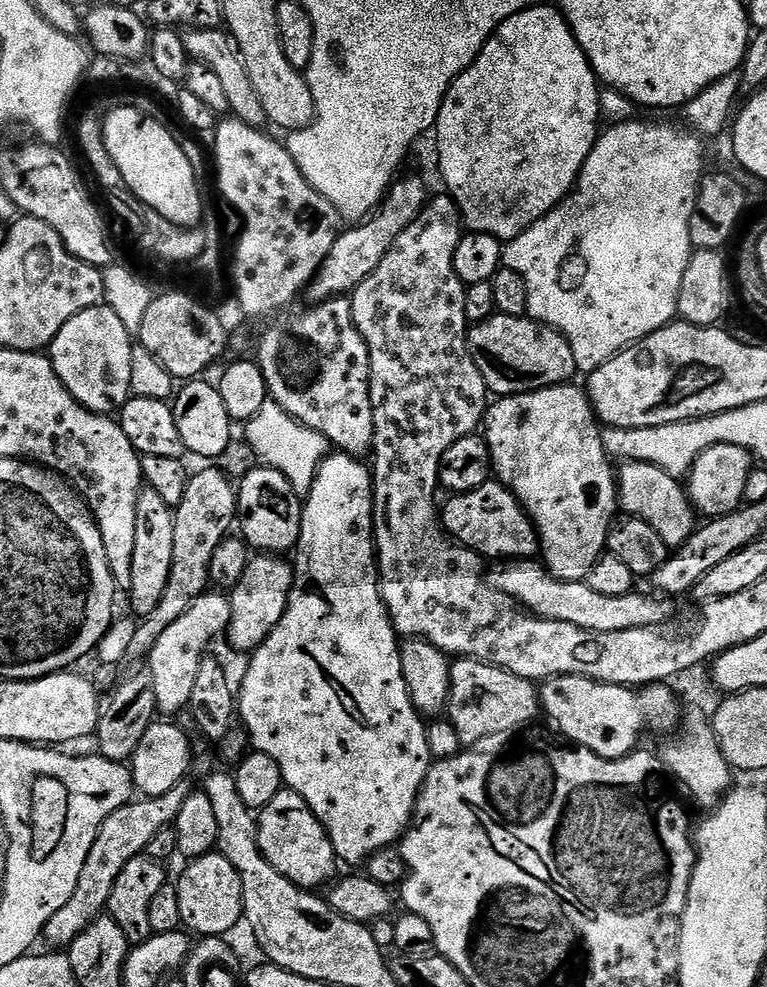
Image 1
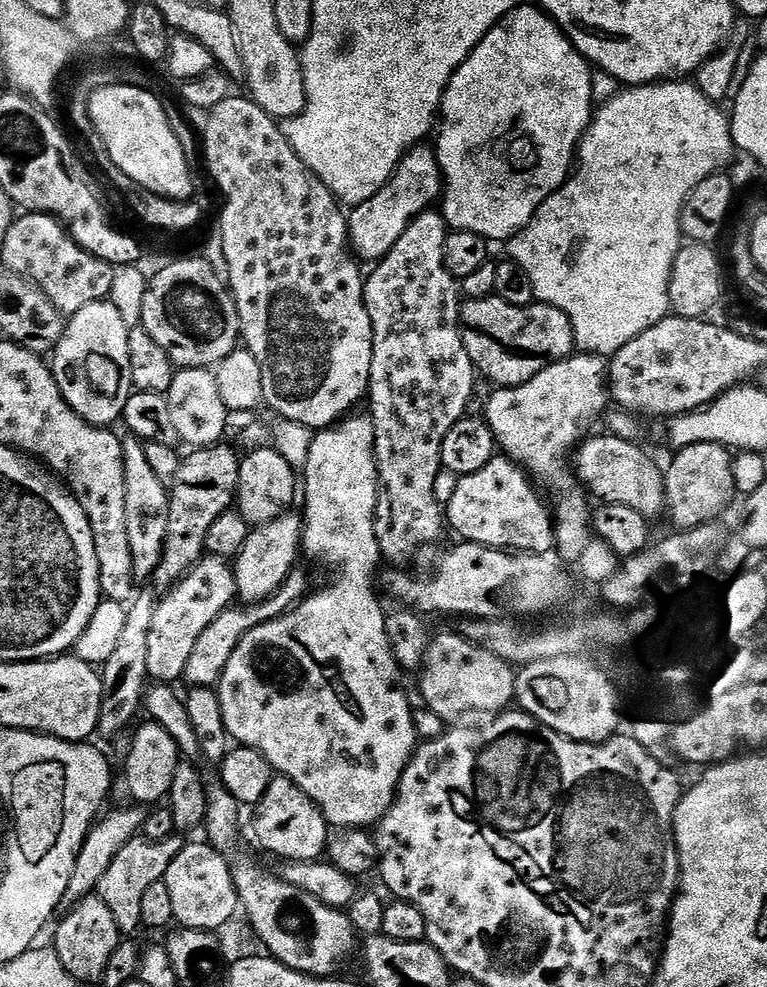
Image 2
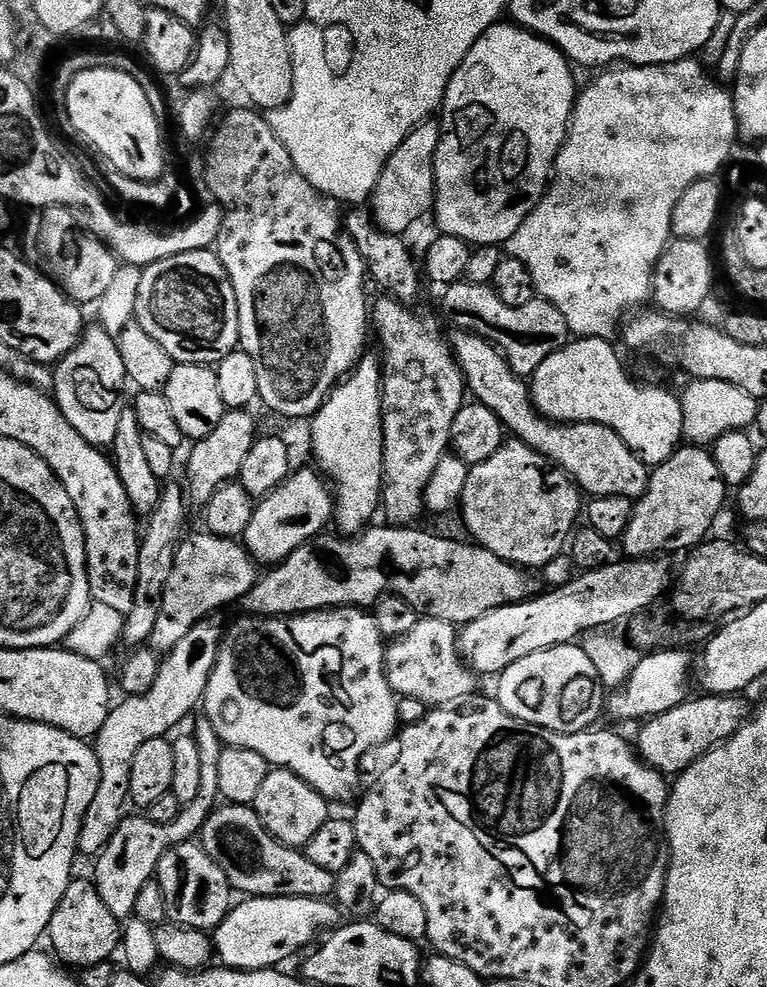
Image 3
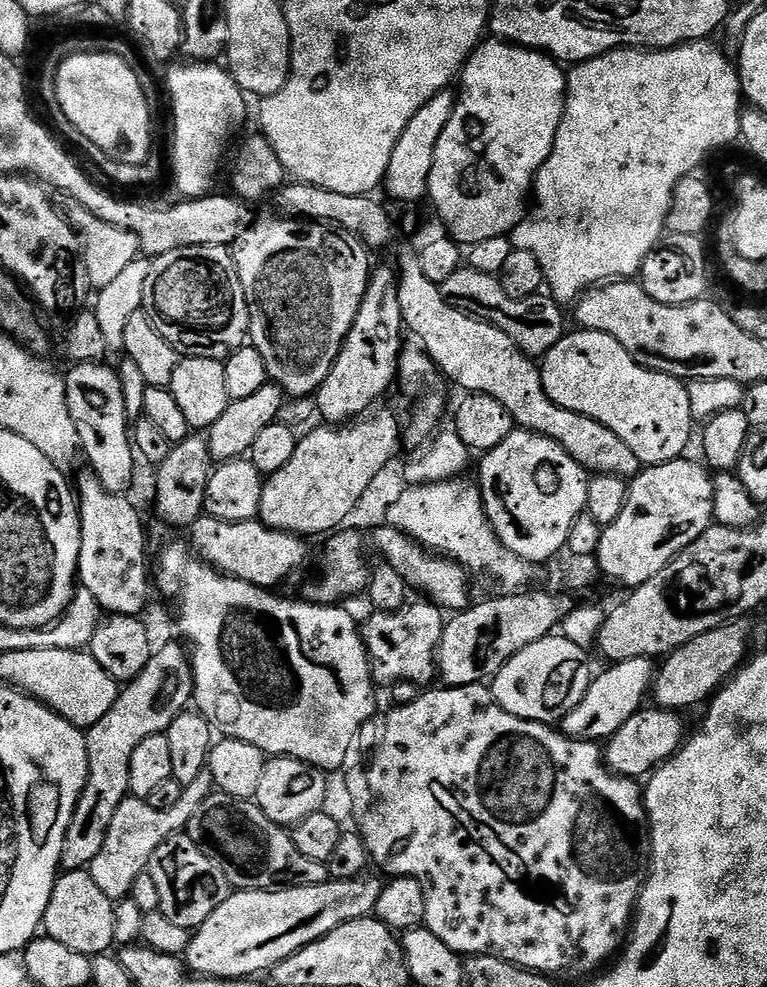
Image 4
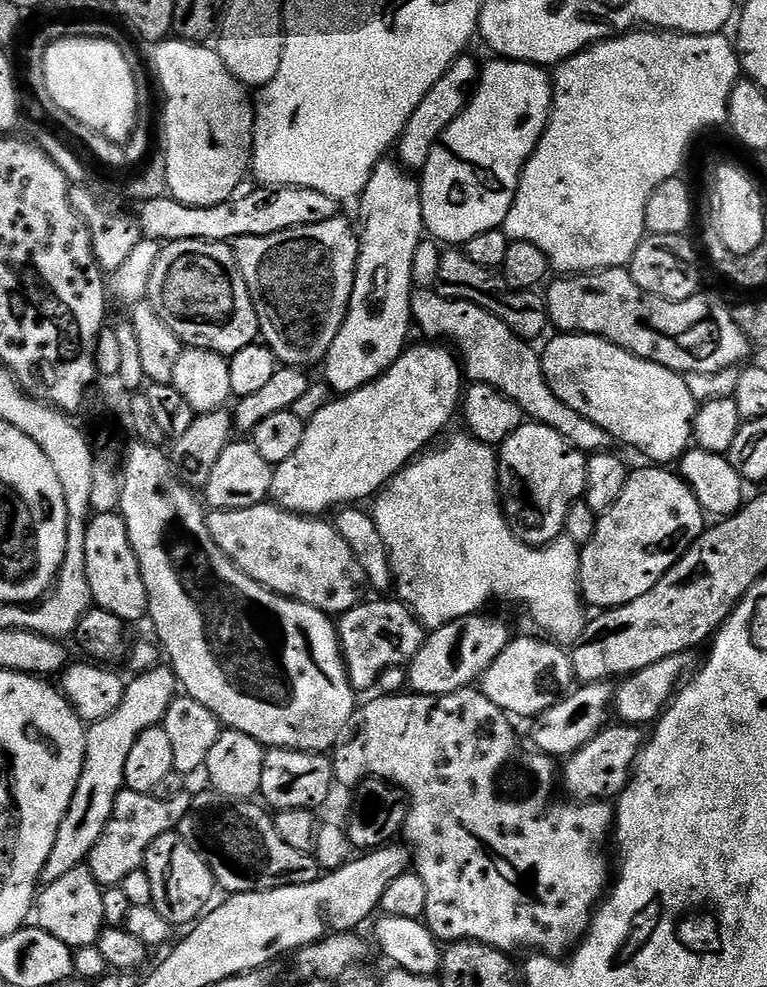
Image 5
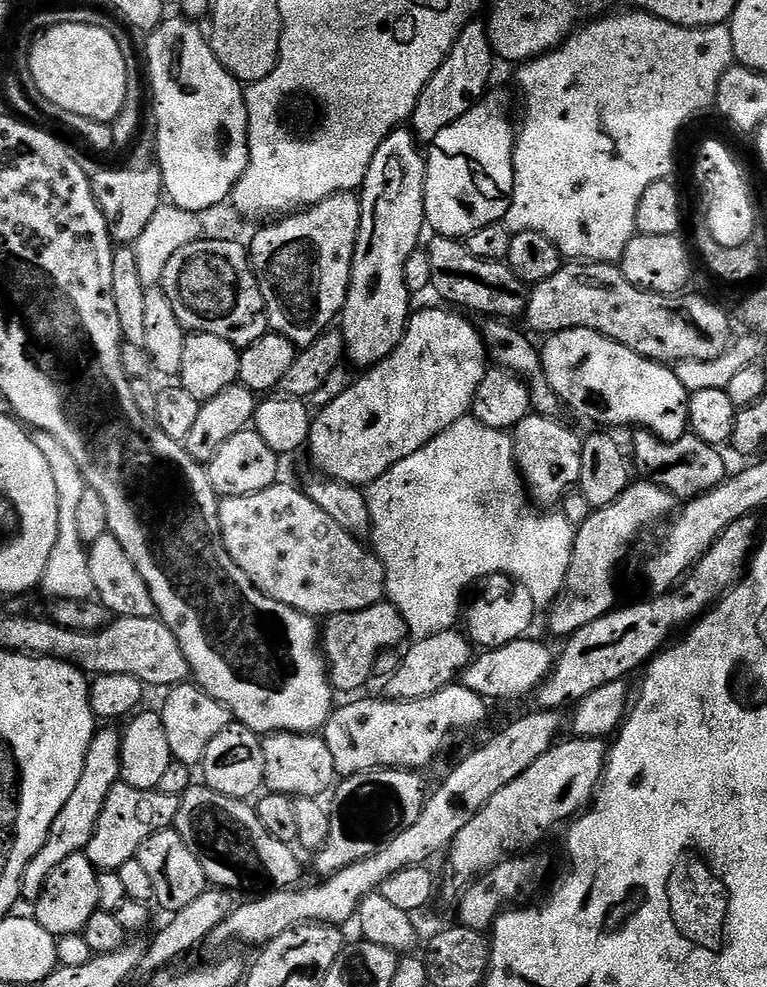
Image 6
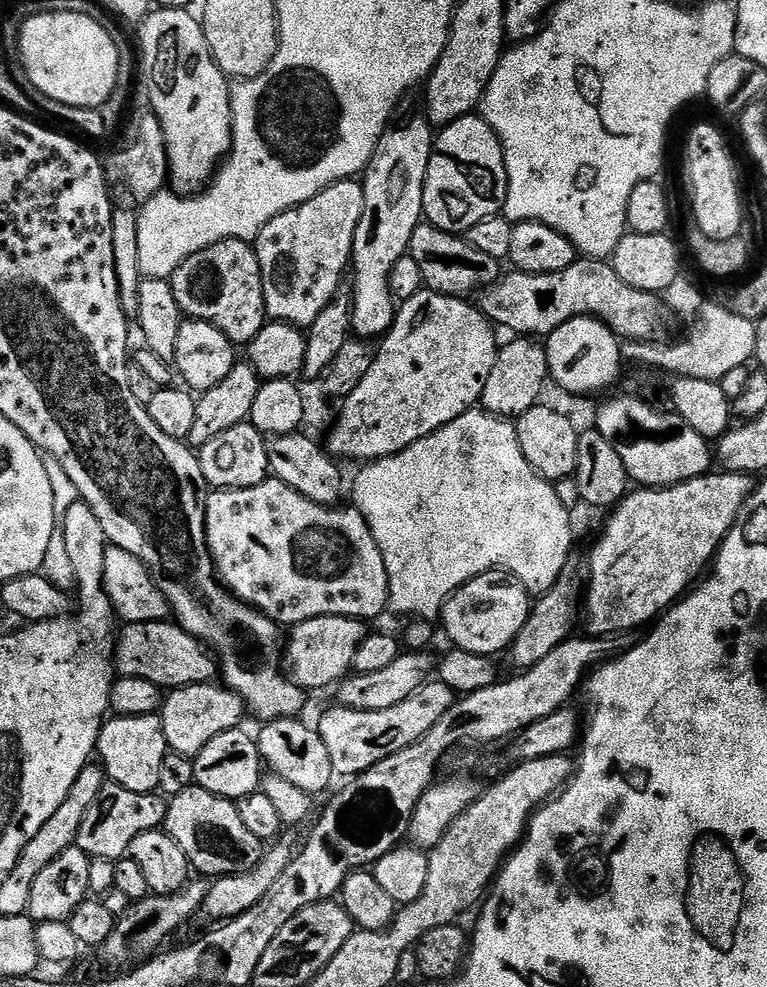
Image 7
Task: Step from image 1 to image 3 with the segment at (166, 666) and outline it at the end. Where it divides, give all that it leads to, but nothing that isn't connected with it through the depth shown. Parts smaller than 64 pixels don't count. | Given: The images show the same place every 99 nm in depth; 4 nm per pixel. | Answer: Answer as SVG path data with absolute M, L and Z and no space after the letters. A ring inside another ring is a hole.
M207 530L201 532L201 536L185 535L180 542L180 549L176 551L174 571L170 573L166 595L162 598L162 614L158 614L150 641L157 653L168 653L178 646L178 642L182 642L182 638L186 638L186 634L190 634L190 630L194 630L198 621L209 619L215 613L212 611L223 604L235 605L256 585L257 561L253 560L239 539L215 536Z

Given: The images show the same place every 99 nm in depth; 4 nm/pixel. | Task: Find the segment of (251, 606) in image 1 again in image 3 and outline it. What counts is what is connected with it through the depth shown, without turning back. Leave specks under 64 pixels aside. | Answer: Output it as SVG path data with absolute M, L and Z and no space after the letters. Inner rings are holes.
M296 470L253 507L250 526L246 526L242 543L253 560L264 566L275 566L307 540L316 539L333 520L334 492L329 481L319 471Z

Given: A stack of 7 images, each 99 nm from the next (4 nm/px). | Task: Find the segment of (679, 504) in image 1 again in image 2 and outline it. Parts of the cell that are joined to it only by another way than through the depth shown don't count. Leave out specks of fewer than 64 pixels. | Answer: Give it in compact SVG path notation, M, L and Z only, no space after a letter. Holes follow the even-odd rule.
M611 434L603 435L589 435L574 453L574 471L580 483L595 499L597 496L597 501L630 506L630 510L638 510L638 514L649 518L663 517L666 512L666 486L662 468L639 448L639 443Z

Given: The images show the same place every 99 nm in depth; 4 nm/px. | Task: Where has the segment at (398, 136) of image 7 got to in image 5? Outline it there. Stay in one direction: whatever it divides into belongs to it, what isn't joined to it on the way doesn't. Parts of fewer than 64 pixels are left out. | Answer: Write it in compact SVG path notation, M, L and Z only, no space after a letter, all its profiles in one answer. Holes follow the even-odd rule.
M385 158L372 171L372 177L364 187L364 195L359 197L360 216L364 219L364 229L359 229L360 257L354 274L354 290L348 303L348 313L338 330L338 338L330 346L328 356L322 365L323 379L336 394L347 394L374 382L392 367L392 363L404 353L408 340L408 327L413 327L412 294L414 285L414 250L425 239L426 229L422 218L420 186L415 176L403 164L392 158Z

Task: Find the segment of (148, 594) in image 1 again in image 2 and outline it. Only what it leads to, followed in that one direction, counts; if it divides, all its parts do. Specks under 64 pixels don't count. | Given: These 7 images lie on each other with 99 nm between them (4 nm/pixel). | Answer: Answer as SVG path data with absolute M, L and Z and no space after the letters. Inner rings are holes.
M128 434L123 437L124 449L122 462L126 470L126 530L130 537L130 556L134 558L134 575L137 581L148 582L153 579L158 566L162 562L162 550L166 529L170 523L169 485L154 474L150 461L146 458L144 441Z

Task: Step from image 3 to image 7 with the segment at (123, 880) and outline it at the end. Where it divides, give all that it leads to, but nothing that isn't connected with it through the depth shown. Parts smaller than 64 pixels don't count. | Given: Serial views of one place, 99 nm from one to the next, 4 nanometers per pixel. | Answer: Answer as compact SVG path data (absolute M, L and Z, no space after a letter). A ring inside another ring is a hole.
M105 782L94 806L86 810L86 818L82 818L82 826L78 830L75 847L81 848L93 860L125 859L130 850L130 842L138 838L138 834L157 831L163 825L168 813L168 800L163 795L134 794L134 790L126 790L126 786L118 786Z

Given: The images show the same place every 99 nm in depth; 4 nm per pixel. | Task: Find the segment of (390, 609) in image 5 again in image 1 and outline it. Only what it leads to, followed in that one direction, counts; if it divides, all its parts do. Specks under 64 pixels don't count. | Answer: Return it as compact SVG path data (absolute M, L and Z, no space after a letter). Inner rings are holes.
M471 658L453 659L451 665L446 716L454 730L458 730L461 745L471 746L490 734L523 728L531 725L536 715L541 715L540 694L533 681Z

